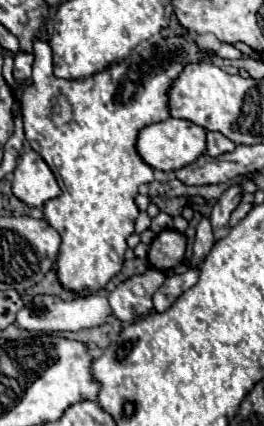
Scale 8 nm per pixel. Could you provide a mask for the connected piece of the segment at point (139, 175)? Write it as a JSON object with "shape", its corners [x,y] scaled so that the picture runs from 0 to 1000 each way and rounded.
{"shape":[[[667,82],[652,92],[606,87],[606,101],[561,106],[538,120],[500,124],[477,143],[432,148],[417,162],[356,171],[303,190],[250,190],[205,181],[189,167],[189,106],[167,96],[129,101],[129,171],[121,200],[91,200],[76,261],[91,279],[91,317],[114,345],[174,378],[197,406],[227,420],[220,434],[235,458],[189,467],[167,481],[174,519],[227,547],[235,580],[212,613],[212,636],[235,674],[273,678],[288,692],[318,692],[318,678],[364,688],[409,664],[470,617],[470,589],[485,585],[477,556],[508,547],[508,519],[523,509],[523,486],[508,462],[538,430],[583,425],[583,397],[538,378],[515,354],[515,326],[530,303],[568,289],[598,289],[644,275],[636,214],[682,176],[689,157],[720,148],[758,148],[780,138],[773,120],[727,96],[720,82]]]}

